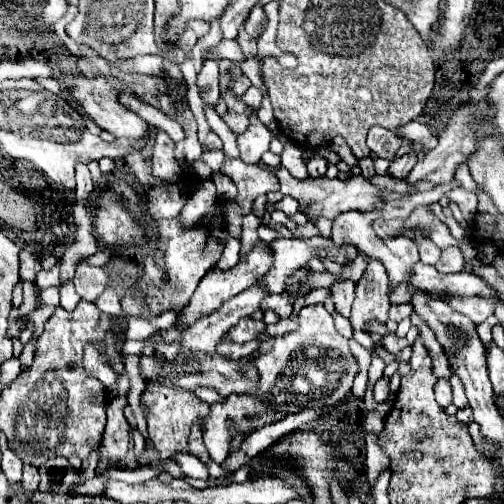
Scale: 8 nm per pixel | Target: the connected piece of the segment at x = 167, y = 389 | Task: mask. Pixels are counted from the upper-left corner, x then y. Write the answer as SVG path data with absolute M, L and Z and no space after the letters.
M150 382L146 384L146 392L142 396L144 404L150 408L148 414L148 434L154 442L160 458L165 459L165 447L188 448L188 438L192 432L192 426L198 424L204 430L206 416L210 412L210 406L194 396L194 392L184 390L180 386L170 386L162 382Z

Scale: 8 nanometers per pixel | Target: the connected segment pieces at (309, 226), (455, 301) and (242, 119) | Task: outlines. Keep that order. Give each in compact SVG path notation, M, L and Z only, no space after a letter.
M310 221L303 225L297 225L295 232L292 232L293 238L311 238L316 235L320 235L320 231Z
M448 298L448 302L454 310L466 314L474 324L480 324L494 314L494 302L488 298Z
M226 112L222 119L226 122L235 136L242 134L249 124L249 120L246 116L234 114L234 112Z

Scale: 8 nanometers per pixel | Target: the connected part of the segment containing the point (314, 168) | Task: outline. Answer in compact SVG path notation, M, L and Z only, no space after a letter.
M314 152L308 162L306 162L306 168L308 168L308 174L314 178L318 176L324 176L326 174L326 168L328 168L328 160L324 156L320 156L318 152Z

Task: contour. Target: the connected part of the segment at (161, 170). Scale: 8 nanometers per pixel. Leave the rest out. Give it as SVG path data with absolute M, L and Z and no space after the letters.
M156 128L154 130L154 150L152 150L152 174L160 180L176 182L180 178L180 166L174 160L174 142L172 138Z

